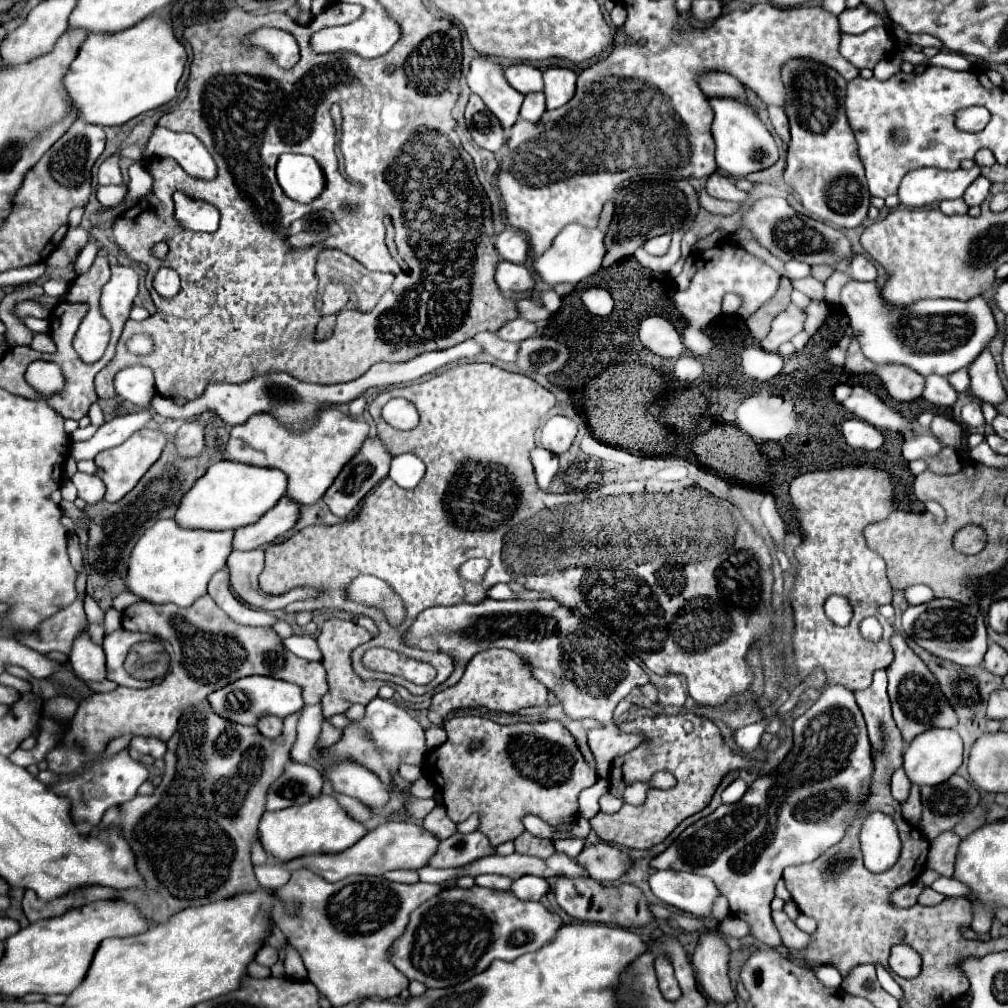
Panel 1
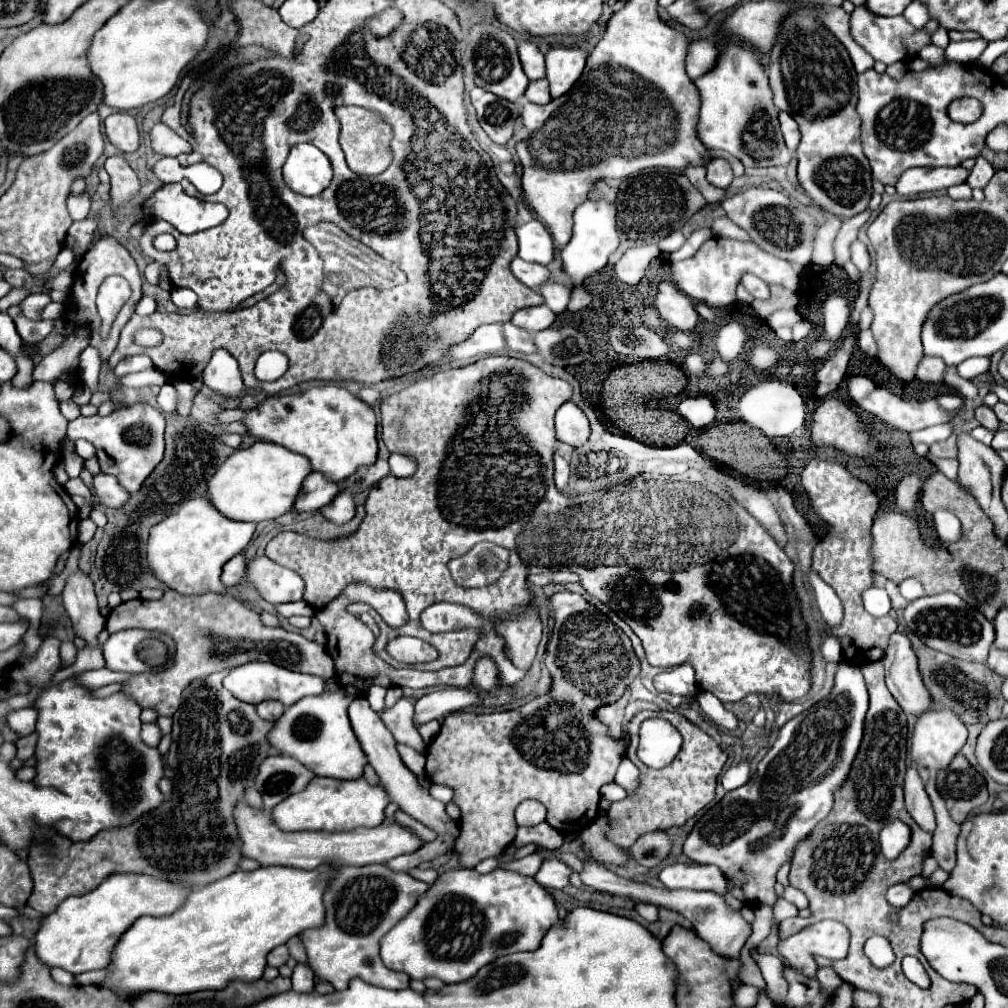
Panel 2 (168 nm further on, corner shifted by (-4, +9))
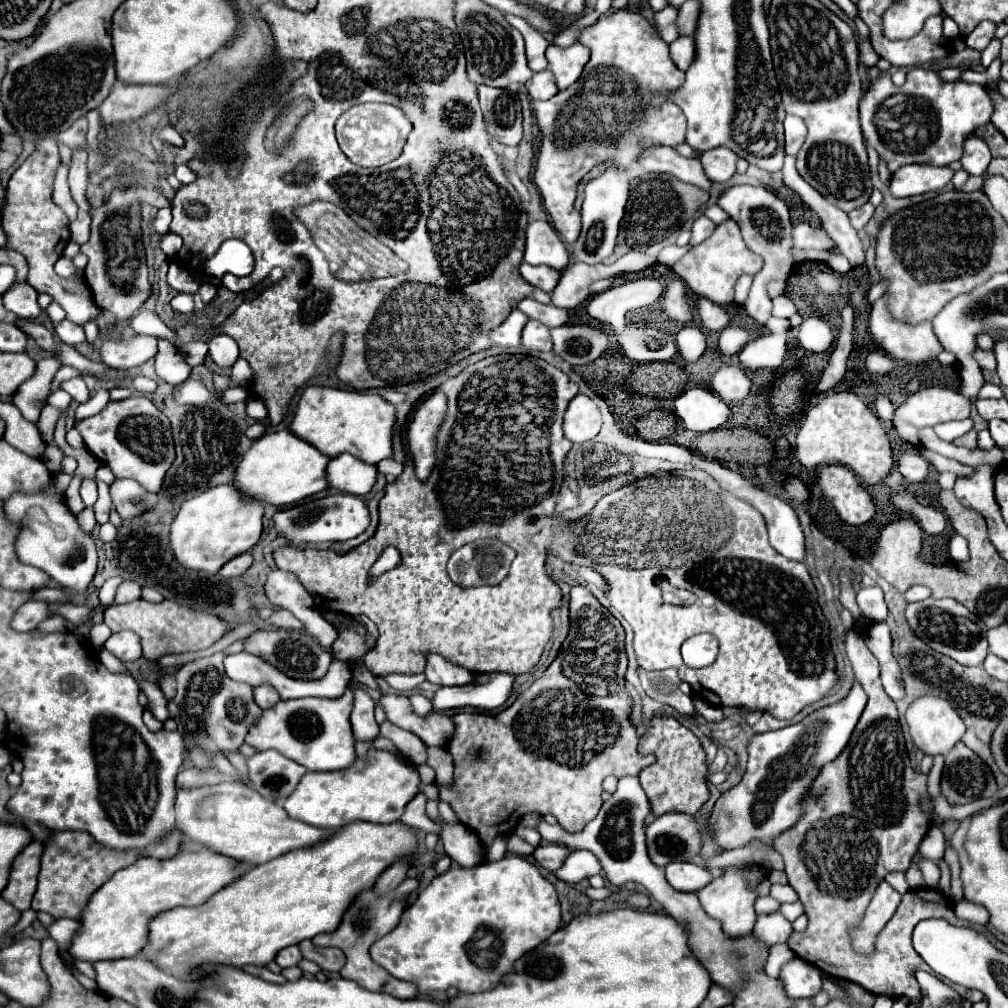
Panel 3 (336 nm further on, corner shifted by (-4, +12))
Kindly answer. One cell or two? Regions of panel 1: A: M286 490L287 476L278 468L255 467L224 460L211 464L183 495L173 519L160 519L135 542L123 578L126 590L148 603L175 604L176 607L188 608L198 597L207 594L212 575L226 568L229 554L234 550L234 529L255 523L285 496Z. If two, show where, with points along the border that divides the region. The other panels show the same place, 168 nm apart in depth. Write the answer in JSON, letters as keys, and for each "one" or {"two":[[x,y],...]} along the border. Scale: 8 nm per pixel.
{"A":{"two":[[174,519],[176,523],[184,527],[233,530]]}}

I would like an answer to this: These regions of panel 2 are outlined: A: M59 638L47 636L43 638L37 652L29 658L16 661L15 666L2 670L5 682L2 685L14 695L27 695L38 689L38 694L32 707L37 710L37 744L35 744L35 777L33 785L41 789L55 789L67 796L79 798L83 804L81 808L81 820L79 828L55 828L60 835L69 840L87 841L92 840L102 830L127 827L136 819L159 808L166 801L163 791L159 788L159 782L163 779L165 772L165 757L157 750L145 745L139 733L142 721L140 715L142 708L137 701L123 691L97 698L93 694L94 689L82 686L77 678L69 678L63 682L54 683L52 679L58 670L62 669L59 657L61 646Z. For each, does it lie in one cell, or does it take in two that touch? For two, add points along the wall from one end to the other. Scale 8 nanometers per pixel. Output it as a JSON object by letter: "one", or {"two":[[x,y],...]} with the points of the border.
{"A":"one"}

